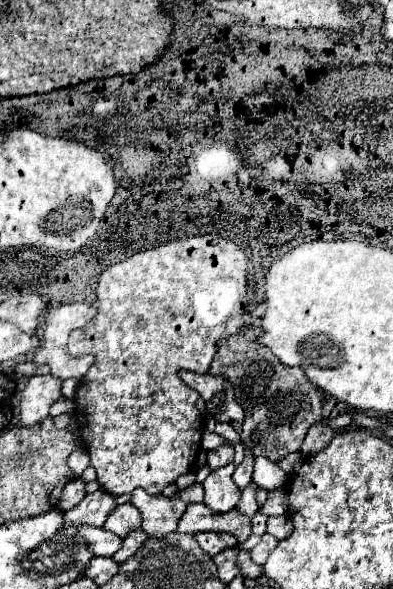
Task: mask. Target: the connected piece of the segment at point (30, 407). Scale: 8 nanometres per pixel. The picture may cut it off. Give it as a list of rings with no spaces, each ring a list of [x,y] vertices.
[[[35,375],[27,381],[21,401],[21,427],[31,427],[49,415],[49,407],[61,397],[63,379],[53,375]]]

